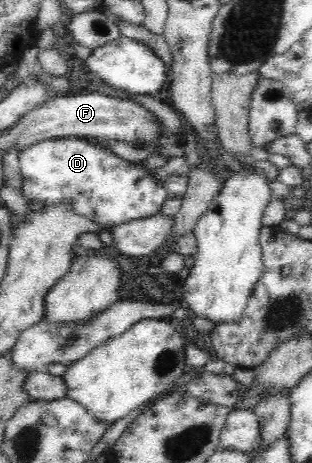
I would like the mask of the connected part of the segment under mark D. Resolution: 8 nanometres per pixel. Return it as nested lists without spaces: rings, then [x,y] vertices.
[[[52,137],[29,145],[27,149],[20,151],[19,162],[22,177],[20,188],[28,201],[52,204],[59,200],[71,200],[79,214],[104,228],[113,228],[135,219],[151,217],[161,211],[163,203],[168,199],[167,190],[163,182],[156,178],[154,171],[147,171],[141,162],[128,162],[110,150],[79,137]]]

